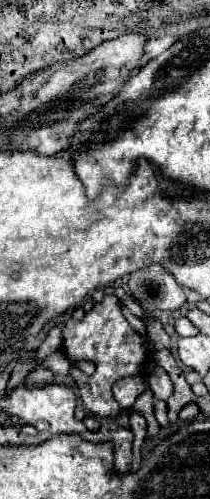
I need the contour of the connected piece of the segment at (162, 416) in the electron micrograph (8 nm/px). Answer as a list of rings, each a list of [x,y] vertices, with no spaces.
[[[154,400],[154,416],[156,416],[160,428],[166,428],[170,424],[168,422],[168,408],[166,408],[164,400]]]

